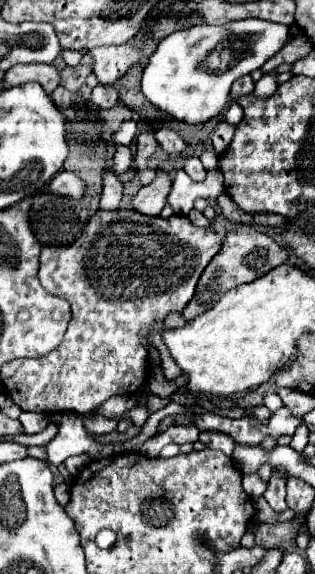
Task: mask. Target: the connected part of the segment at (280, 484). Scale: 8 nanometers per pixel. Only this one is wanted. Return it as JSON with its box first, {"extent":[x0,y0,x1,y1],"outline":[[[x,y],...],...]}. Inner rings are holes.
{"extent":[264,471,286,511],"outline":[[[274,471],[268,481],[268,489],[266,489],[264,497],[272,509],[284,511],[286,509],[286,477],[282,477],[278,471]]]}

